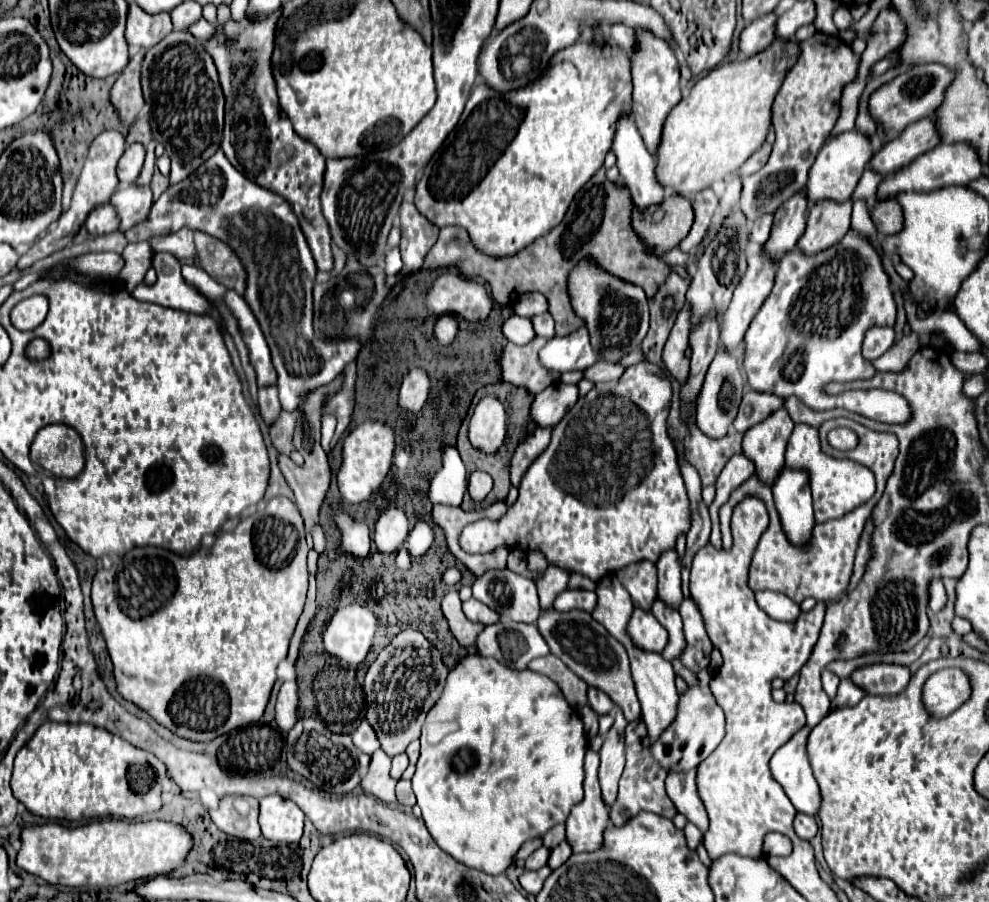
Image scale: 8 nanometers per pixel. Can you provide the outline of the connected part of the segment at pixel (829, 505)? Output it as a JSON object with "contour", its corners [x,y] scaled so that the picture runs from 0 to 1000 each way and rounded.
{"contour":[[[809,469],[803,473],[803,480],[801,480],[801,484],[797,489],[797,498],[795,498],[795,516],[797,518],[811,518],[819,524],[823,571],[825,571],[827,580],[851,573],[853,569],[876,558],[886,544],[884,524],[880,520],[876,520],[874,516],[870,516],[861,509],[845,509],[845,507],[835,504],[829,498],[827,476],[821,471],[815,471],[815,469]]]}

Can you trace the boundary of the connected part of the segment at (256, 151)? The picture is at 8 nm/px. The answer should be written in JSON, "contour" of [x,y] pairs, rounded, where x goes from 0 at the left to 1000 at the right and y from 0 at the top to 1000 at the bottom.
{"contour":[[[283,12],[275,14],[265,25],[251,25],[251,21],[243,25],[229,23],[226,37],[218,34],[216,45],[208,48],[208,54],[220,74],[229,108],[229,141],[224,165],[231,178],[245,194],[293,225],[297,238],[301,241],[303,254],[309,261],[322,298],[330,300],[336,298],[336,263],[324,232],[330,178],[322,165],[317,165],[317,161],[305,156],[297,147],[293,132],[281,116],[281,105],[273,81],[273,54],[277,48],[277,23],[281,23],[281,14]]]}

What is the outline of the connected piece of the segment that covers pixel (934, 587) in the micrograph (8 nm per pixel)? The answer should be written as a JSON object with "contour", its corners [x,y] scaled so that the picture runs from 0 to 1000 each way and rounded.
{"contour":[[[942,642],[938,649],[938,673],[948,680],[957,669],[957,655],[950,642]]]}

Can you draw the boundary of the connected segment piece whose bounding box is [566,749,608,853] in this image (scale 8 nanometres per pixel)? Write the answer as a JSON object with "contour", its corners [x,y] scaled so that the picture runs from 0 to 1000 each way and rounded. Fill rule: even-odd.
{"contour":[[[593,833],[590,839],[590,886],[578,895],[572,908],[572,932],[578,946],[601,943],[609,935],[609,921],[615,910],[615,897],[607,884],[605,835]]]}

